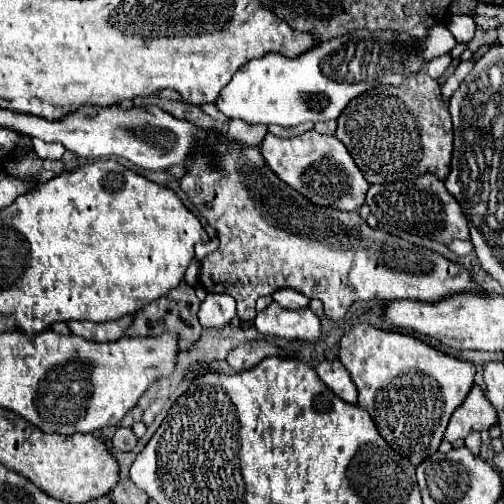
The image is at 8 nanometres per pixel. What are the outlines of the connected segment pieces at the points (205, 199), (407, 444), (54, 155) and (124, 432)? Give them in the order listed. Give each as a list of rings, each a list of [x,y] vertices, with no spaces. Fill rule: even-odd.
[[[209,133],[209,139],[211,143],[215,145],[217,149],[217,163],[219,163],[219,169],[215,169],[215,165],[211,165],[211,161],[207,157],[203,157],[201,153],[197,153],[191,161],[187,161],[187,175],[181,179],[181,189],[187,193],[189,201],[199,207],[199,211],[205,215],[207,223],[211,227],[215,227],[217,231],[217,237],[219,237],[219,251],[207,259],[203,259],[201,263],[201,273],[199,273],[199,281],[203,283],[203,287],[209,291],[209,293],[229,293],[231,297],[235,297],[237,301],[237,315],[239,319],[243,321],[249,321],[255,317],[255,301],[257,297],[261,295],[271,295],[275,289],[281,289],[281,287],[293,287],[297,291],[301,291],[303,295],[307,295],[309,299],[321,299],[323,305],[325,305],[325,315],[331,317],[331,319],[341,319],[349,305],[353,301],[391,301],[391,299],[415,299],[415,301],[425,301],[425,303],[435,303],[435,301],[443,301],[447,297],[453,297],[453,295],[459,295],[459,293],[479,293],[483,291],[483,287],[475,281],[475,277],[471,275],[469,269],[465,269],[463,265],[459,263],[453,263],[449,259],[445,259],[443,255],[431,251],[431,249],[425,249],[425,247],[419,247],[419,245],[413,245],[409,241],[403,241],[395,235],[389,235],[381,229],[371,229],[361,217],[359,213],[345,213],[345,211],[339,211],[339,209],[327,209],[327,207],[313,207],[311,201],[307,201],[303,195],[295,193],[291,187],[287,187],[283,181],[279,181],[265,165],[261,153],[259,153],[259,147],[239,147],[239,145],[231,145],[225,135],[215,135],[215,133]]]
[[[365,323],[341,337],[339,361],[357,385],[359,405],[369,411],[381,437],[413,465],[439,449],[449,417],[467,397],[475,377],[475,367],[467,361],[449,357],[415,337],[379,331]]]
[[[31,139],[33,141],[33,151],[41,157],[41,159],[61,159],[65,149],[59,143],[45,143],[39,139]]]
[[[121,427],[121,429],[117,429],[117,433],[113,437],[113,445],[119,451],[131,451],[137,445],[137,437],[129,427]]]

